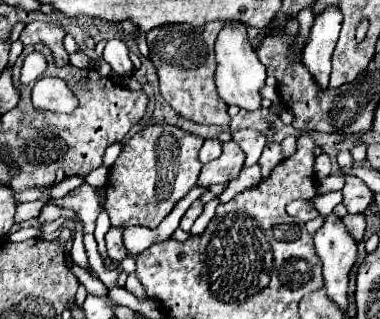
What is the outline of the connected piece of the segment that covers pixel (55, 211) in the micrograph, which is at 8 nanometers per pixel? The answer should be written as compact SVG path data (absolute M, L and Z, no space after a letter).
M48 203L42 208L38 216L38 222L40 225L42 225L47 222L54 221L59 217L74 220L74 216L76 216L76 214L74 214L74 210L68 210L68 208L59 208L54 204Z

